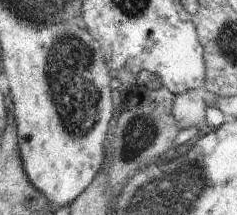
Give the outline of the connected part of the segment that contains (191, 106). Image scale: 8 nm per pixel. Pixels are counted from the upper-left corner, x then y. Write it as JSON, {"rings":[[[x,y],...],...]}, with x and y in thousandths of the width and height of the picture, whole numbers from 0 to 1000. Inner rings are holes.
{"rings":[[[840,419],[751,437],[730,460],[730,544],[759,605],[835,595],[865,577],[873,479]]]}

